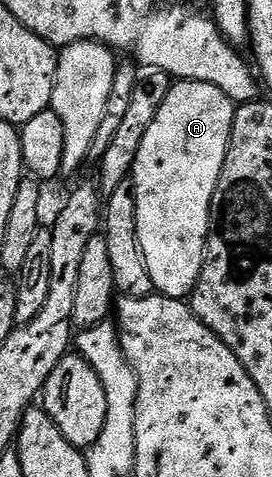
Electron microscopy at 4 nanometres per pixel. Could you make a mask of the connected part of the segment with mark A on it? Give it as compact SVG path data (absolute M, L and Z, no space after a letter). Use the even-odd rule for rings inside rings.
M177 80L172 86L170 95L162 103L158 115L154 115L154 123L150 123L150 131L146 131L146 139L142 139L142 147L138 147L138 159L132 165L131 183L136 191L136 206L138 207L138 243L142 247L142 255L146 255L146 267L150 271L150 279L154 279L156 293L161 297L187 298L198 283L200 272L204 266L204 250L208 244L208 216L212 210L214 187L218 187L218 179L222 175L222 167L226 159L228 144L232 138L232 124L236 114L236 105L218 87L210 83Z

